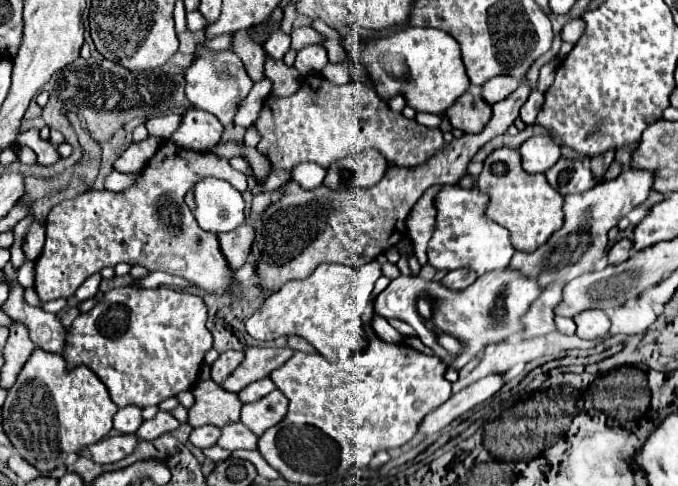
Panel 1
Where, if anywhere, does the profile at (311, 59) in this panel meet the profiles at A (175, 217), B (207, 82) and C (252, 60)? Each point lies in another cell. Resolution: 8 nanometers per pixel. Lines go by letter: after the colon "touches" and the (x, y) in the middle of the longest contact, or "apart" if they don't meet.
A: apart
B: apart
C: apart

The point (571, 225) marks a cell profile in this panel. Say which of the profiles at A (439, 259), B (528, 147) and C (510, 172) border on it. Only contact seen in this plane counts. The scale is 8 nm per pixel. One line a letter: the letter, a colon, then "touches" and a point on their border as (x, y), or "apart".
A: touches (511, 258)
B: apart
C: touches (551, 235)

